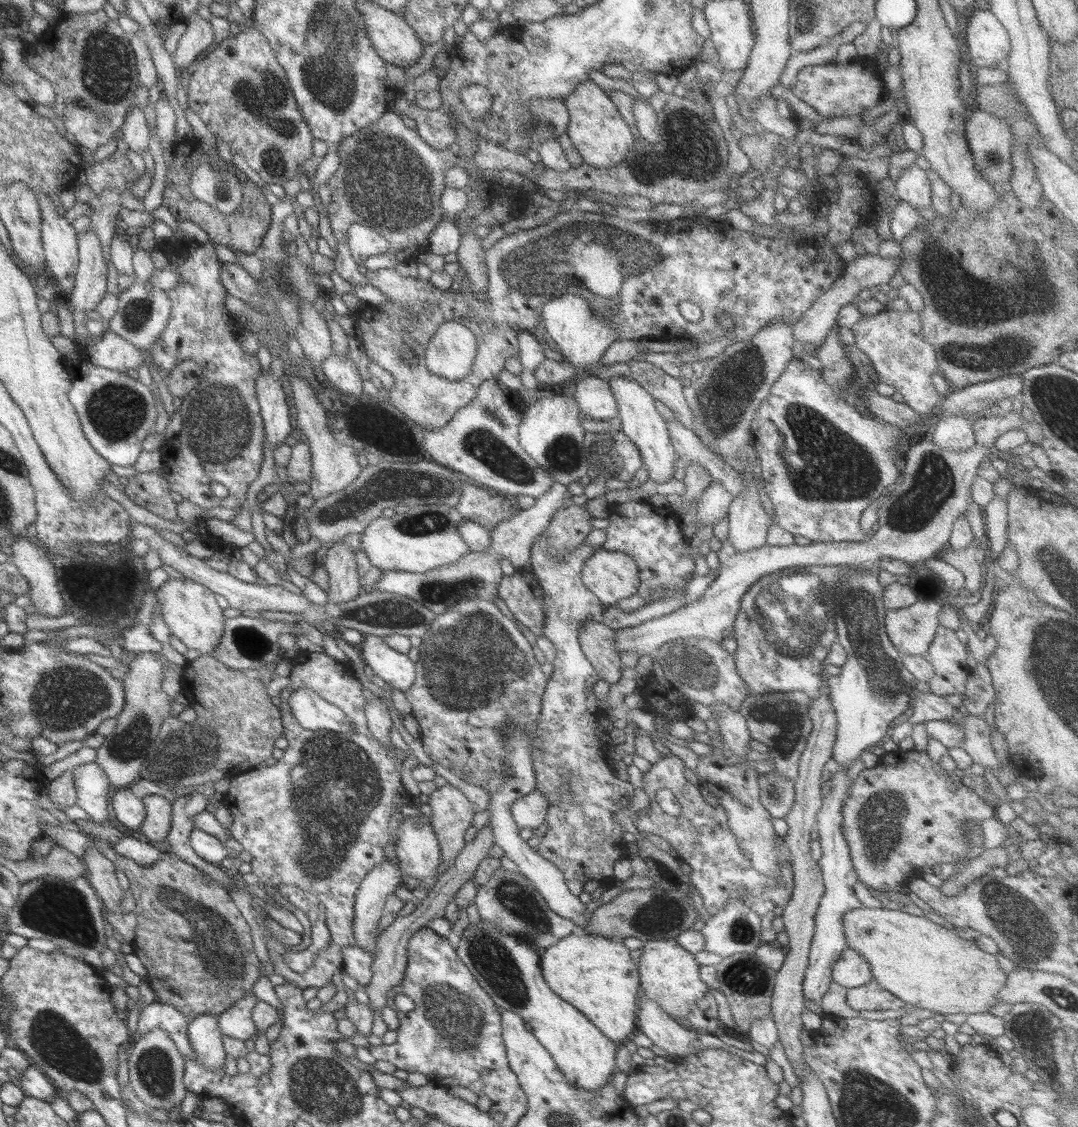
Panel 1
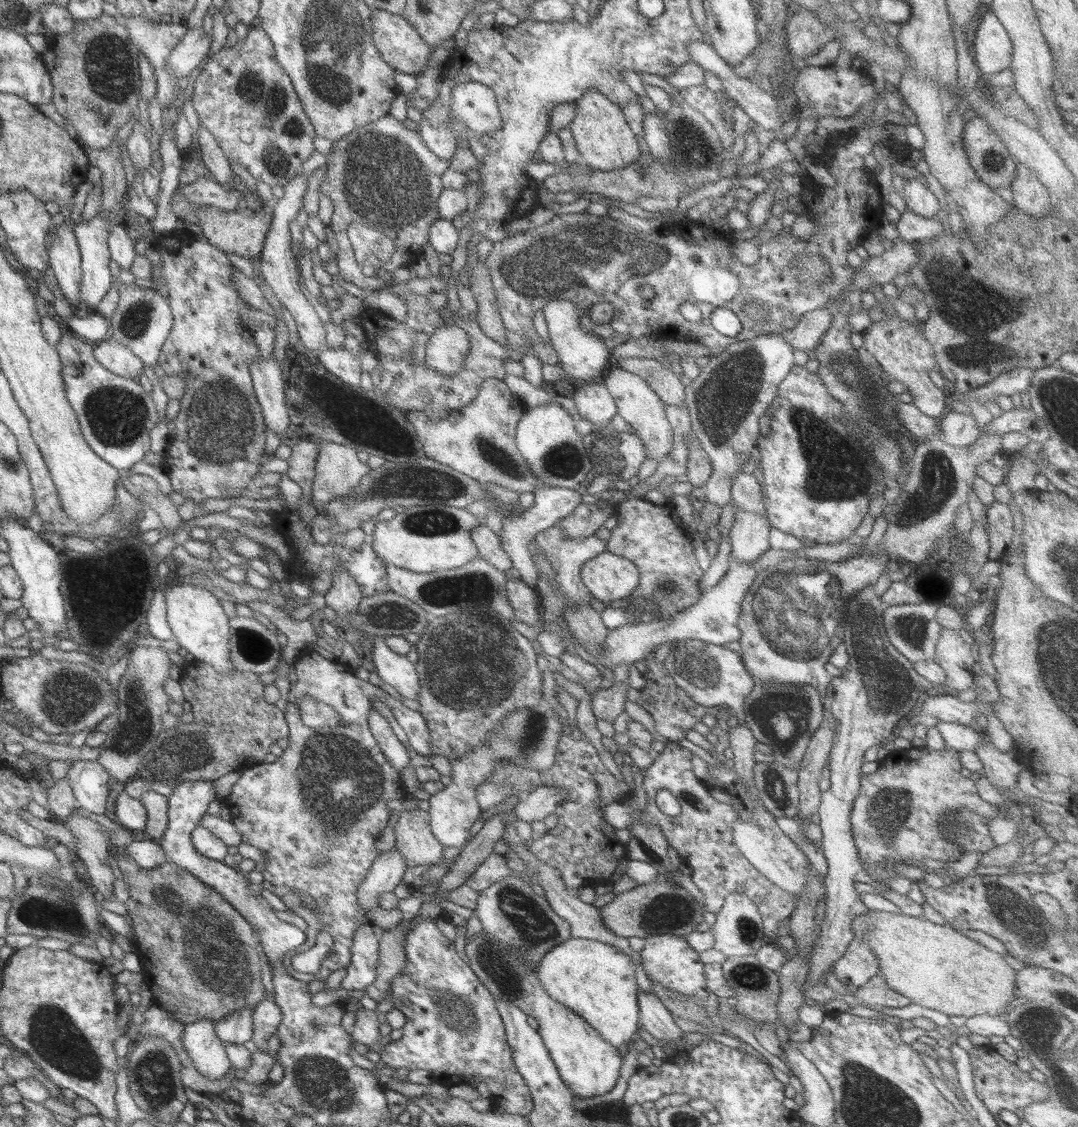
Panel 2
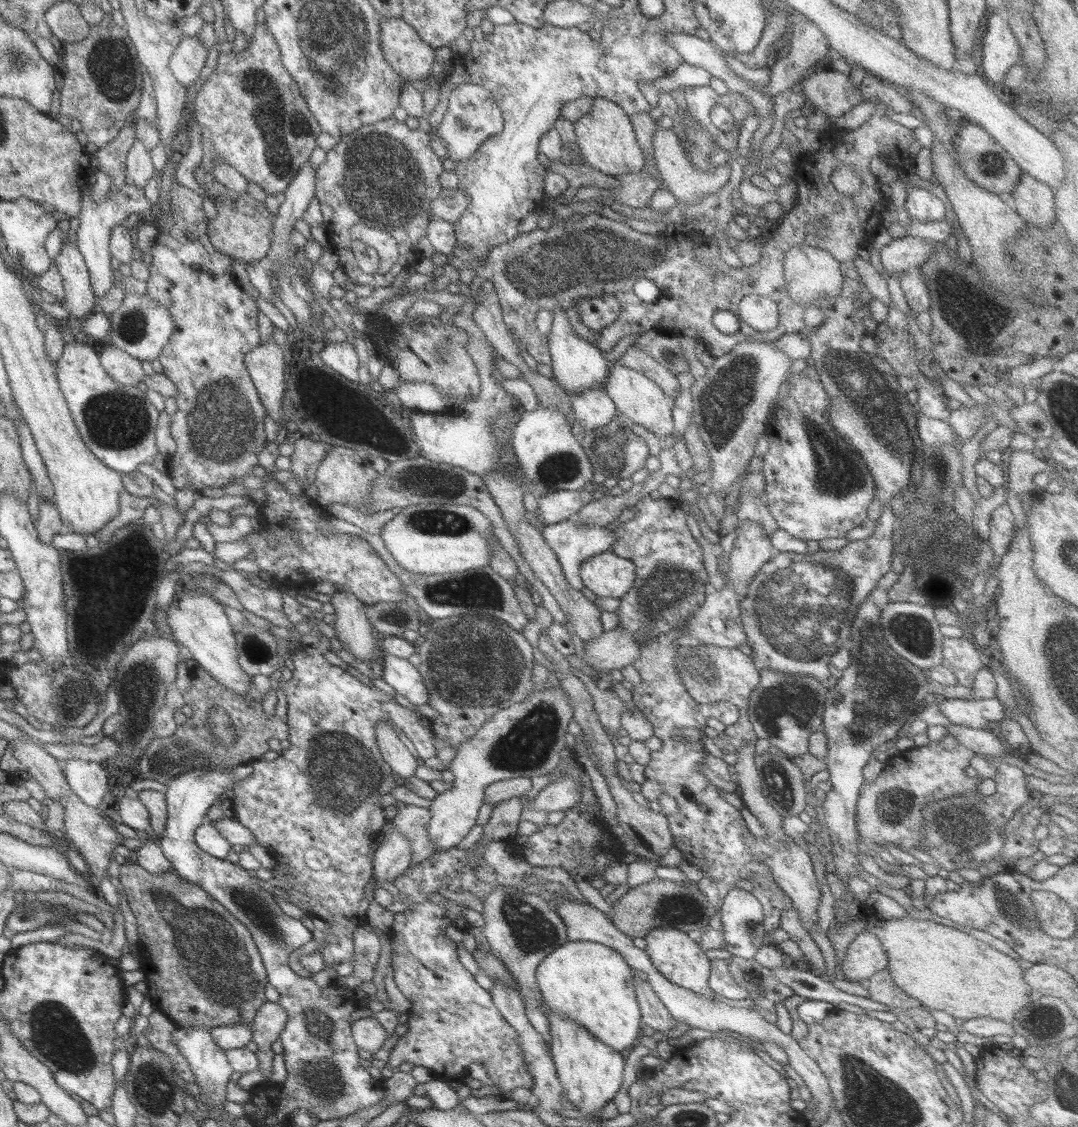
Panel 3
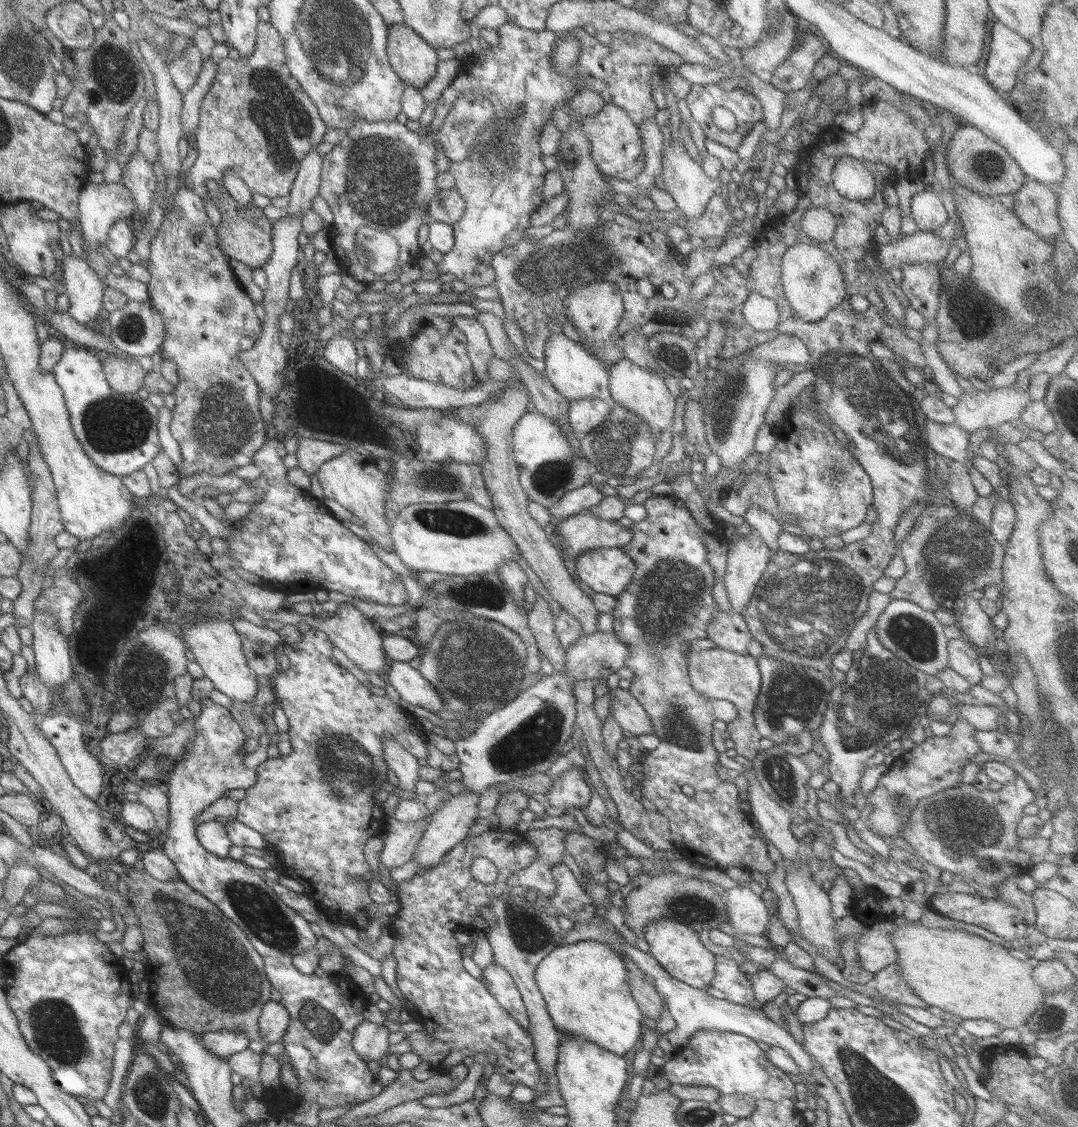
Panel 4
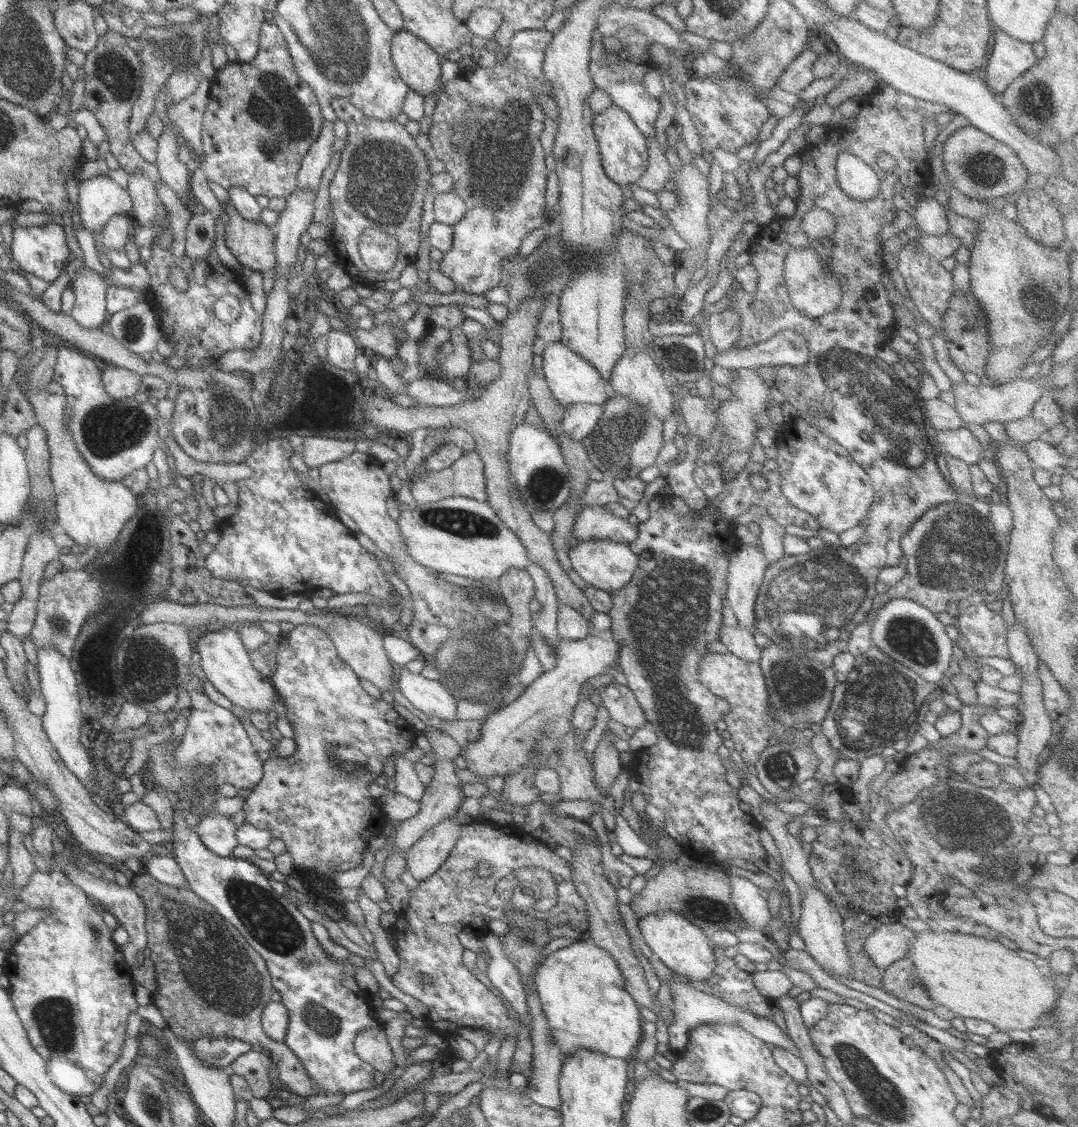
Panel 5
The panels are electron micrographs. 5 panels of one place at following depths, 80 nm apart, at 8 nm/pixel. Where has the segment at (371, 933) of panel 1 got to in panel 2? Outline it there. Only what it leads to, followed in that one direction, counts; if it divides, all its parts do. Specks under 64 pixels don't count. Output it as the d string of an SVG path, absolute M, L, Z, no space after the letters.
M395 846L386 852L377 853L356 890L358 905L366 918L366 924L370 922L368 910L376 905L379 895L391 892L400 883L405 869L405 861Z

